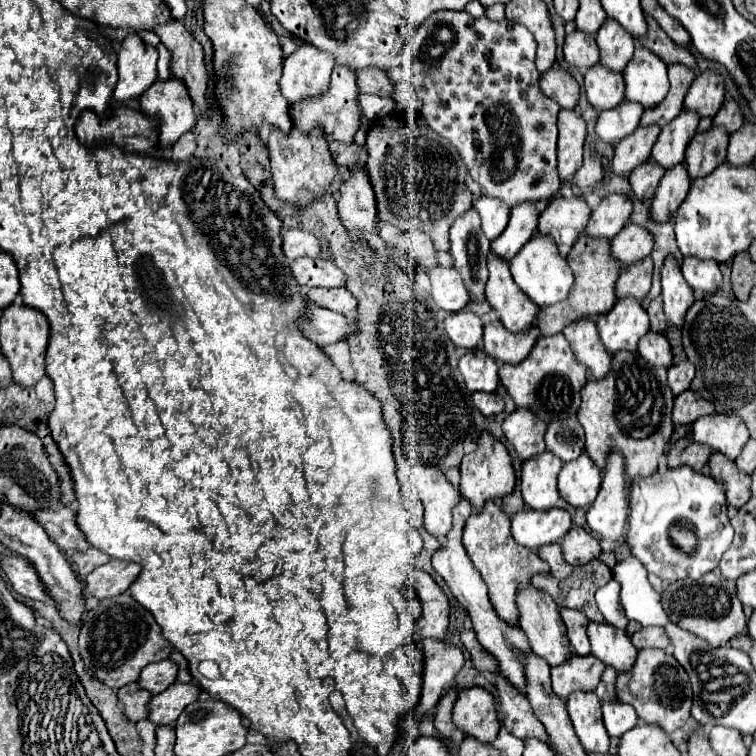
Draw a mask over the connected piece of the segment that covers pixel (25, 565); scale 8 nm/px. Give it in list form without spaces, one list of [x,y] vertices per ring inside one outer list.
[[[12,556],[12,558],[6,558],[4,564],[2,564],[8,580],[12,582],[12,588],[26,596],[26,598],[32,598],[32,600],[40,600],[40,602],[52,602],[50,594],[46,592],[34,564],[26,558],[20,558],[20,556]]]

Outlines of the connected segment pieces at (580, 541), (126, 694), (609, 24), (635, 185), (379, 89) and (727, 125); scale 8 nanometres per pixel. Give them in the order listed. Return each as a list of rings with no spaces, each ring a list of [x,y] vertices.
[[[572,526],[568,536],[564,536],[562,540],[562,552],[568,564],[588,564],[590,560],[596,560],[600,556],[600,544],[584,528]]]
[[[128,684],[128,688],[120,688],[118,700],[124,704],[124,716],[130,722],[138,722],[148,716],[146,704],[150,700],[150,694],[146,690],[138,688],[138,684]]]
[[[606,20],[596,34],[596,44],[600,50],[600,64],[612,72],[622,72],[634,56],[634,40],[616,24],[616,20]]]
[[[652,162],[642,164],[640,168],[636,168],[636,172],[632,172],[632,176],[628,178],[634,196],[640,202],[650,204],[650,200],[656,194],[656,188],[658,188],[662,176],[664,176],[664,170],[662,168],[656,168]]]
[[[362,68],[356,72],[356,86],[360,94],[376,94],[390,96],[392,84],[386,78],[386,72],[380,68]]]
[[[726,100],[720,108],[720,112],[714,116],[712,124],[722,126],[728,134],[734,134],[744,124],[744,118],[742,118],[742,112],[740,112],[738,104],[734,100]]]

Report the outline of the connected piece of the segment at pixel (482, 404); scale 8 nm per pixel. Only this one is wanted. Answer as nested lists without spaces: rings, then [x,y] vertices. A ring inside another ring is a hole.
[[[476,392],[476,394],[472,394],[472,400],[474,400],[476,408],[484,416],[494,416],[494,414],[500,414],[504,410],[504,400],[498,394],[482,394],[482,392]]]

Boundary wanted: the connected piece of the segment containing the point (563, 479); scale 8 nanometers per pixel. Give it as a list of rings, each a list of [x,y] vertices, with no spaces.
[[[582,452],[576,460],[562,466],[558,474],[558,492],[574,508],[588,508],[596,500],[600,482],[600,470],[586,452]]]

